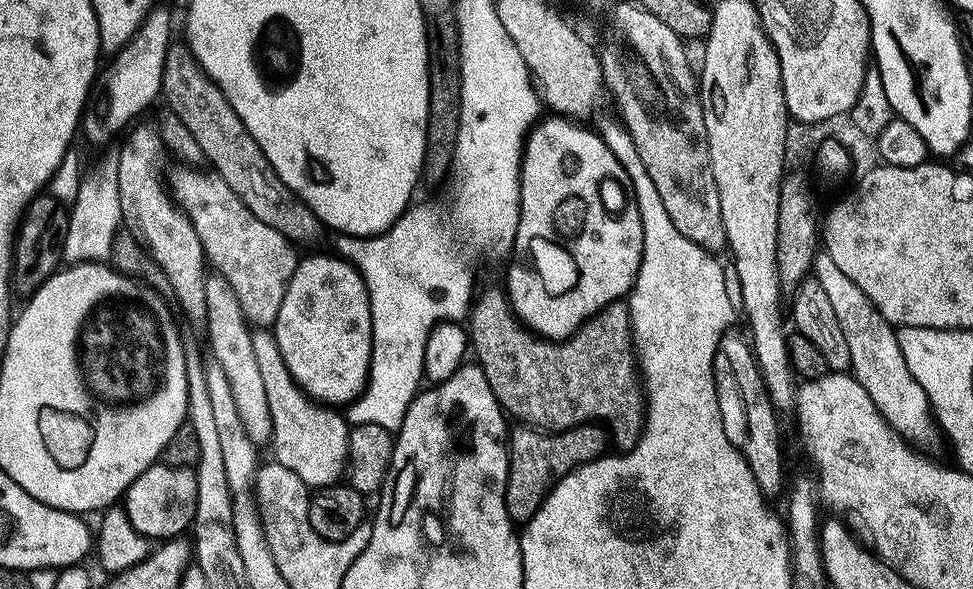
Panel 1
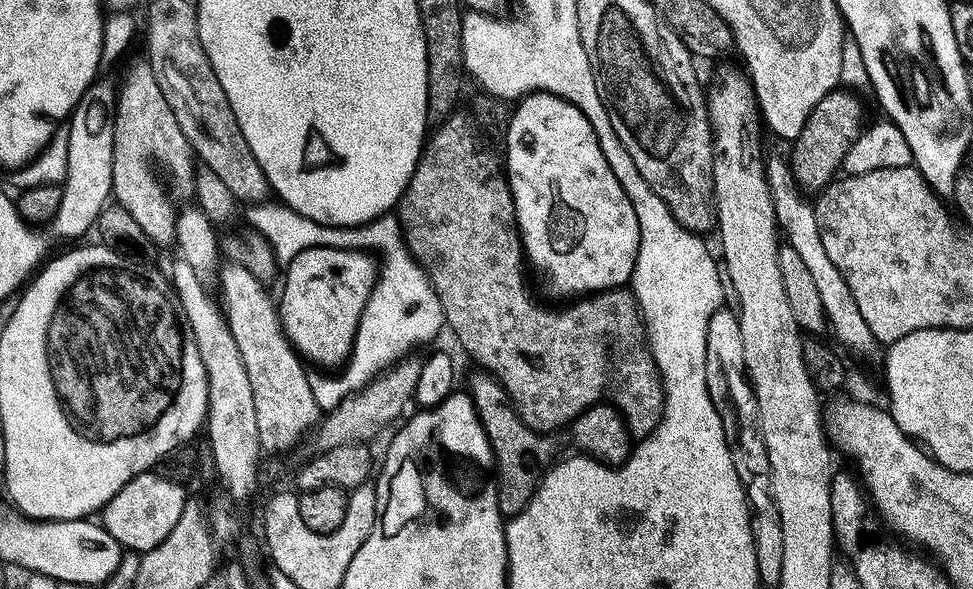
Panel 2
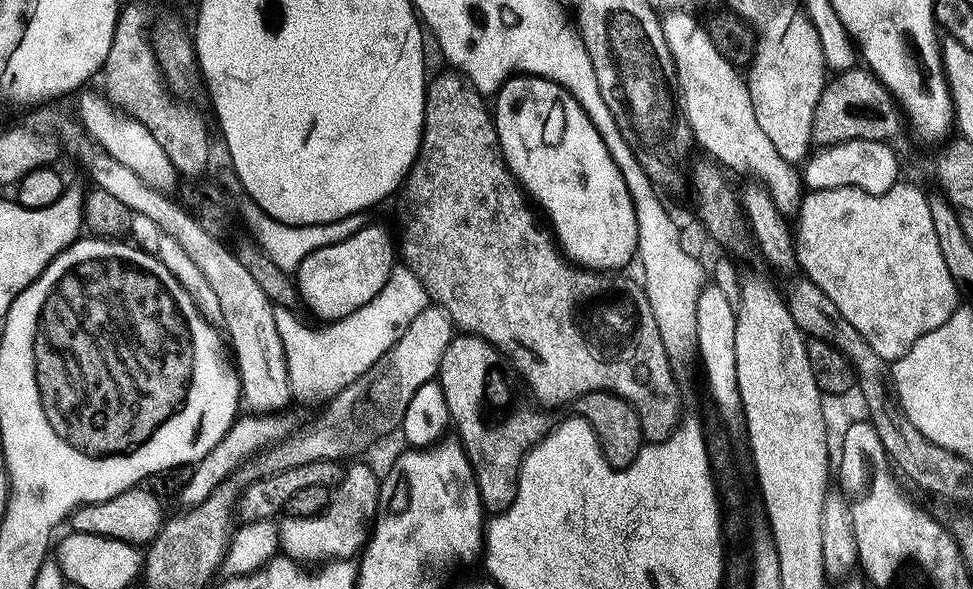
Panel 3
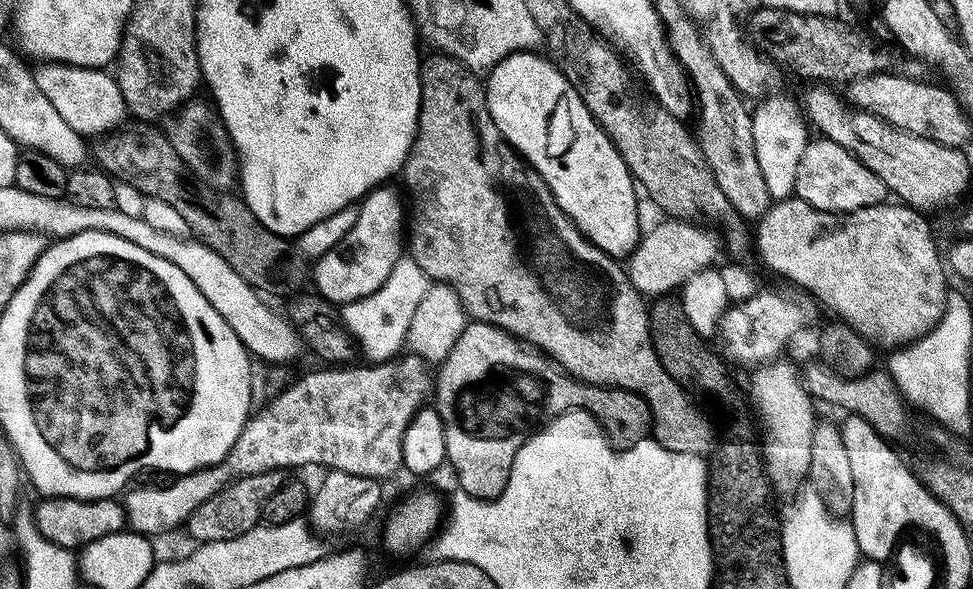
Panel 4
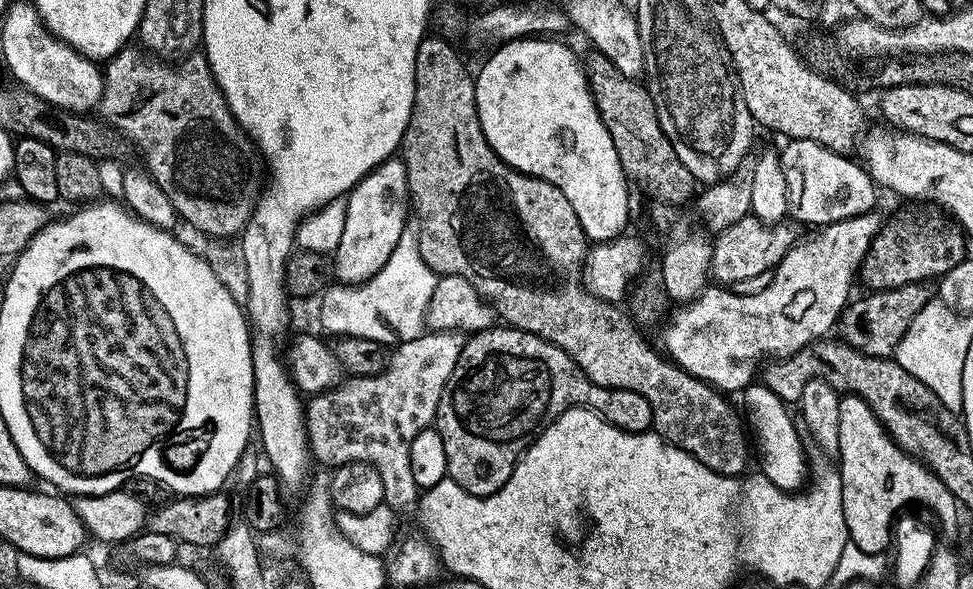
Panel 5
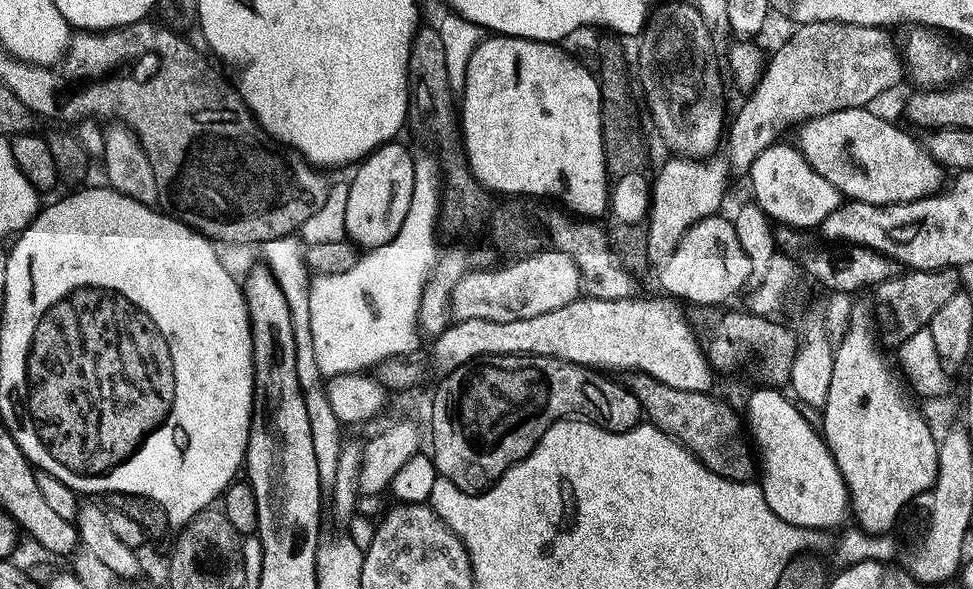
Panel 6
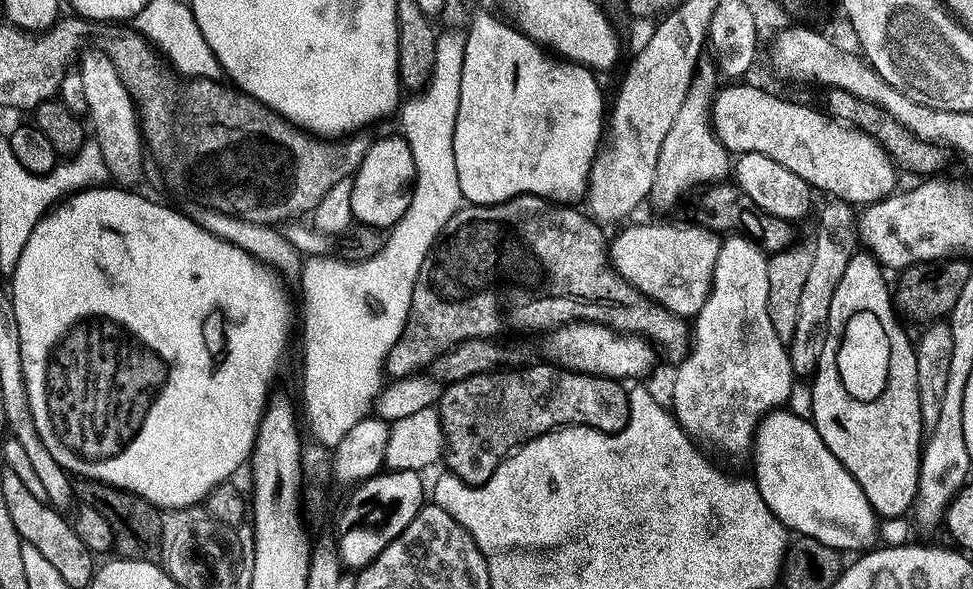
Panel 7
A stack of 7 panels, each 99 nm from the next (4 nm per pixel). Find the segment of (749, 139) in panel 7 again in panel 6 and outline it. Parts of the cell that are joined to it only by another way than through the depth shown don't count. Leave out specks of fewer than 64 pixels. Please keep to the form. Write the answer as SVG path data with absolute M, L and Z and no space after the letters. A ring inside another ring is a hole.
M868 106L847 108L805 120L798 128L801 154L848 200L901 204L941 191L945 169L923 143L872 110Z

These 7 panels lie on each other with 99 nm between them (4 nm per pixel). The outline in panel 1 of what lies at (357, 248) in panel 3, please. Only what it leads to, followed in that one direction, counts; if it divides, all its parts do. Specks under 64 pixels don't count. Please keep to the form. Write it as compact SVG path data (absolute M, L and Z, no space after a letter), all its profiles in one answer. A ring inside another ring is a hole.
M339 255L332 256L308 256L297 263L294 274L290 278L290 286L286 286L286 298L282 298L282 310L278 310L278 318L274 325L274 335L277 340L278 349L282 354L282 359L286 364L286 369L293 376L293 381L304 391L305 395L312 400L327 406L347 406L364 391L368 385L368 371L372 361L372 311L368 301L368 287L364 285L364 280L360 276L359 270L347 260Z

